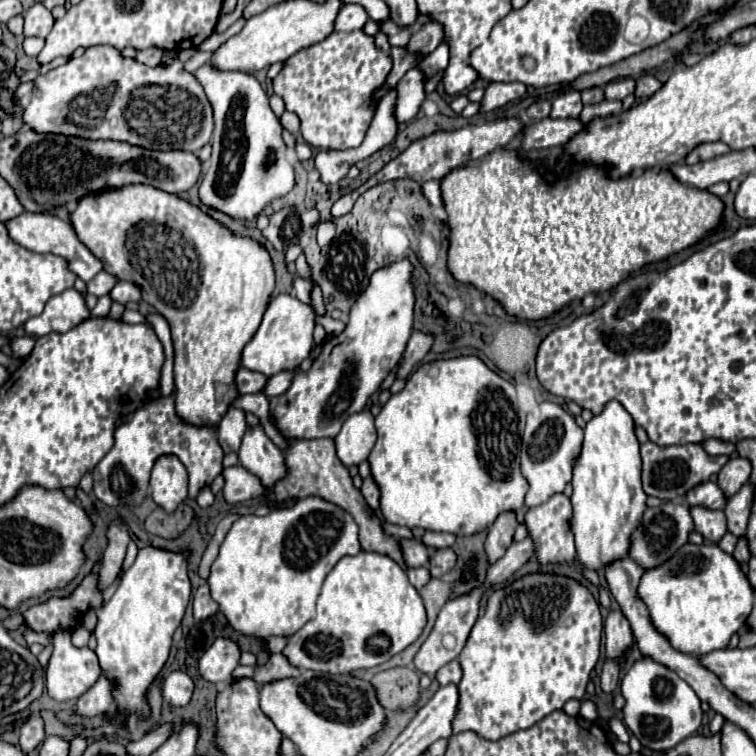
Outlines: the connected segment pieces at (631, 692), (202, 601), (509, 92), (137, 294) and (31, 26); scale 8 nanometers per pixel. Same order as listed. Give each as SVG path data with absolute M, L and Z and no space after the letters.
M641 659L627 669L621 681L621 693L627 701L623 707L623 721L647 749L671 749L701 727L703 711L695 691L675 671L669 671L653 659Z
M203 583L203 585L197 589L195 597L193 597L193 617L195 617L197 621L203 621L203 619L213 617L217 611L219 611L219 607L217 607L217 603L213 601L213 597L209 595L209 585Z
M515 81L515 83L489 83L485 87L485 95L481 99L481 107L479 113L489 113L495 111L511 101L517 101L525 95L525 85Z
M119 281L113 291L109 293L113 301L119 301L119 303L129 303L129 301L139 301L141 299L141 289L135 285L135 283L129 283L129 281Z
M43 3L33 5L29 11L25 11L23 17L25 17L25 27L23 27L25 37L45 37L53 27L51 11Z

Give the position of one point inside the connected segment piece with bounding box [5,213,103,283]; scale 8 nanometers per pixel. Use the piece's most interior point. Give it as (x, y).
(40, 232)

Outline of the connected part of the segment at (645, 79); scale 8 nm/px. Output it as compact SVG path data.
M641 75L641 77L637 79L637 83L635 83L635 97L639 97L639 99L651 97L659 87L661 87L661 83L659 83L655 77L651 77L651 75Z

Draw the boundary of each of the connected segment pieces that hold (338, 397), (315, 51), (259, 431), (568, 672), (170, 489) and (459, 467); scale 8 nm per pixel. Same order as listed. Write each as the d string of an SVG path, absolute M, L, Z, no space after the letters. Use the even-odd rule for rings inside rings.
M407 259L375 271L367 291L353 305L345 331L325 341L323 353L313 361L313 367L303 375L295 375L285 395L269 399L269 415L285 439L335 437L345 417L365 409L367 399L399 363L413 333L415 295L411 271Z
M363 31L353 33L331 33L317 45L303 49L285 61L283 71L273 79L273 91L285 99L287 111L293 111L301 119L301 135L311 147L317 149L349 149L359 147L365 131L373 119L375 107L371 105L371 95L383 85L387 73L391 71L391 57L373 45L373 37Z
M261 425L247 429L239 447L239 463L257 475L267 491L271 491L273 485L287 475L287 465L281 449L265 435Z
M533 573L533 575L525 575L521 579L517 579L513 585L497 589L491 597L489 603L485 607L485 615L477 619L477 623L471 629L471 635L459 655L459 663L463 669L463 677L457 685L459 689L459 705L457 705L457 715L453 719L453 733L461 733L461 731L473 731L477 735L481 735L483 739L489 741L497 741L503 739L515 731L527 729L533 723L541 721L543 717L547 717L549 713L561 709L565 705L565 701L569 699L581 699L585 695L585 687L589 683L589 675L599 659L599 643L601 643L601 629L603 629L603 621L601 621L601 613L599 613L599 605L593 599L591 591L583 585L579 585L573 579L567 579L563 575L547 575L547 573Z
M161 455L151 471L151 497L167 513L187 499L187 469L175 455Z
M457 357L421 365L401 393L391 395L375 417L377 443L369 455L371 475L381 489L381 513L387 523L423 527L453 535L473 535L505 513L523 507L527 481L517 463L525 413L517 405L513 383L491 371L479 357Z

